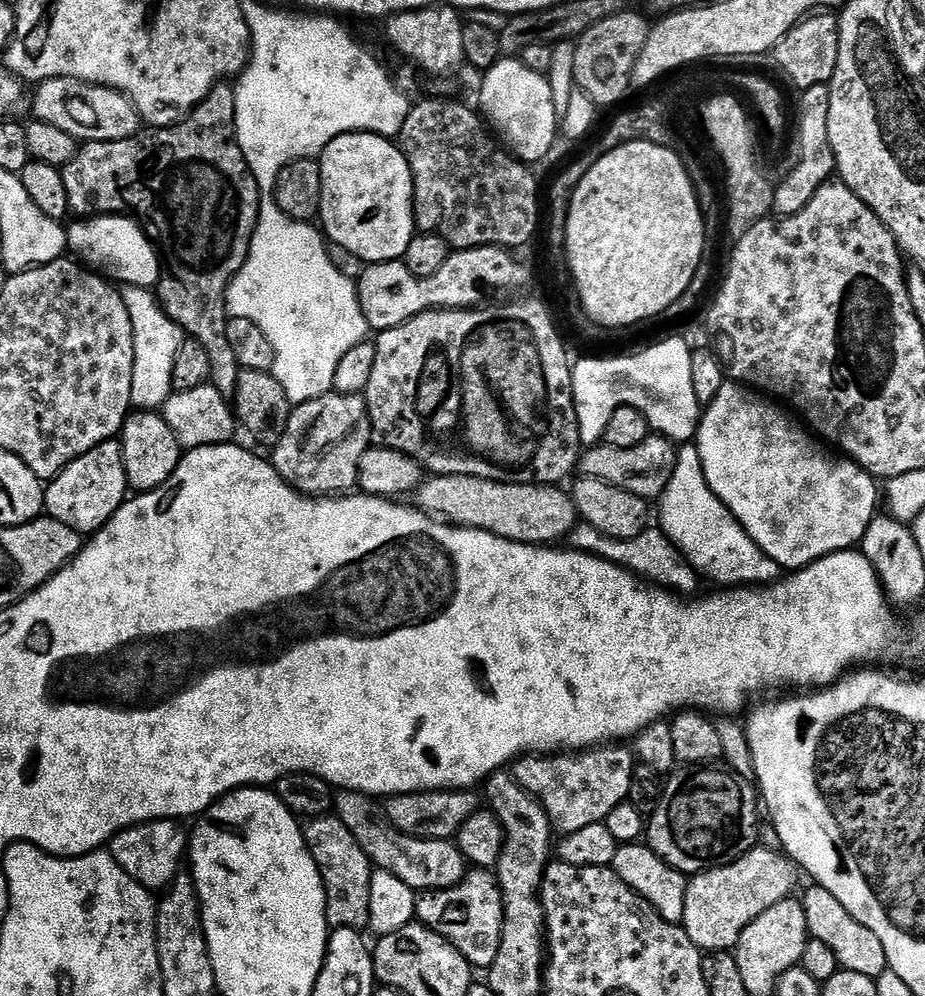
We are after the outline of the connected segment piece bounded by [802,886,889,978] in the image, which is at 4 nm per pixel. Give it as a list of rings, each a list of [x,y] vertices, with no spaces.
[[[812,886],[812,889],[802,896],[802,903],[806,910],[806,922],[811,939],[826,942],[826,946],[834,950],[834,958],[838,958],[843,971],[877,978],[889,969],[886,950],[882,950],[882,942],[878,942],[874,930],[866,930],[866,926],[855,920],[850,910],[846,910],[846,906],[842,906],[842,902],[838,902],[838,898],[830,894],[830,890]]]

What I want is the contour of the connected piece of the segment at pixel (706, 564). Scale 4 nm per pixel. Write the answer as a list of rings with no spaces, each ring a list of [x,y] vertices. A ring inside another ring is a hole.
[[[688,442],[676,453],[674,474],[670,474],[670,482],[666,482],[666,490],[659,496],[660,521],[658,527],[667,534],[672,545],[688,560],[688,565],[696,569],[701,577],[713,580],[716,586],[767,586],[781,579],[782,569],[778,562],[774,562],[766,555],[746,534],[746,530],[734,518],[734,514],[710,490],[706,482],[706,474],[702,470],[702,458],[698,454],[695,443]]]

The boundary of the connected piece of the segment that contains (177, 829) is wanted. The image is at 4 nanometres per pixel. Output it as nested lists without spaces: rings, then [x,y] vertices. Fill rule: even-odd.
[[[149,820],[146,824],[139,824],[133,828],[123,828],[110,841],[110,851],[118,866],[130,874],[149,890],[164,890],[171,885],[178,875],[176,867],[180,859],[185,859],[186,849],[190,843],[189,833],[184,832],[185,825],[175,820]]]

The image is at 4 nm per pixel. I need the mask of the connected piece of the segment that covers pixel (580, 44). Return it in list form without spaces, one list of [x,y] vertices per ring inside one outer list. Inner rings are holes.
[[[636,10],[619,12],[614,14],[614,18],[606,18],[606,22],[598,22],[598,26],[590,26],[590,30],[575,41],[575,87],[596,106],[618,103],[627,94],[628,88],[633,87],[634,66],[646,46],[649,31],[650,20],[639,16]]]

